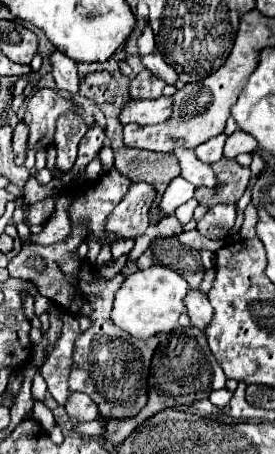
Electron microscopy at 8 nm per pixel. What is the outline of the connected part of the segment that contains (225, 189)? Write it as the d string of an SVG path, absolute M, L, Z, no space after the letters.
M225 157L221 161L213 163L213 171L217 173L219 185L215 189L197 187L195 199L207 207L213 207L219 203L235 205L239 201L239 197L245 193L245 189L249 187L251 171L247 167L241 167L235 159L225 159Z

